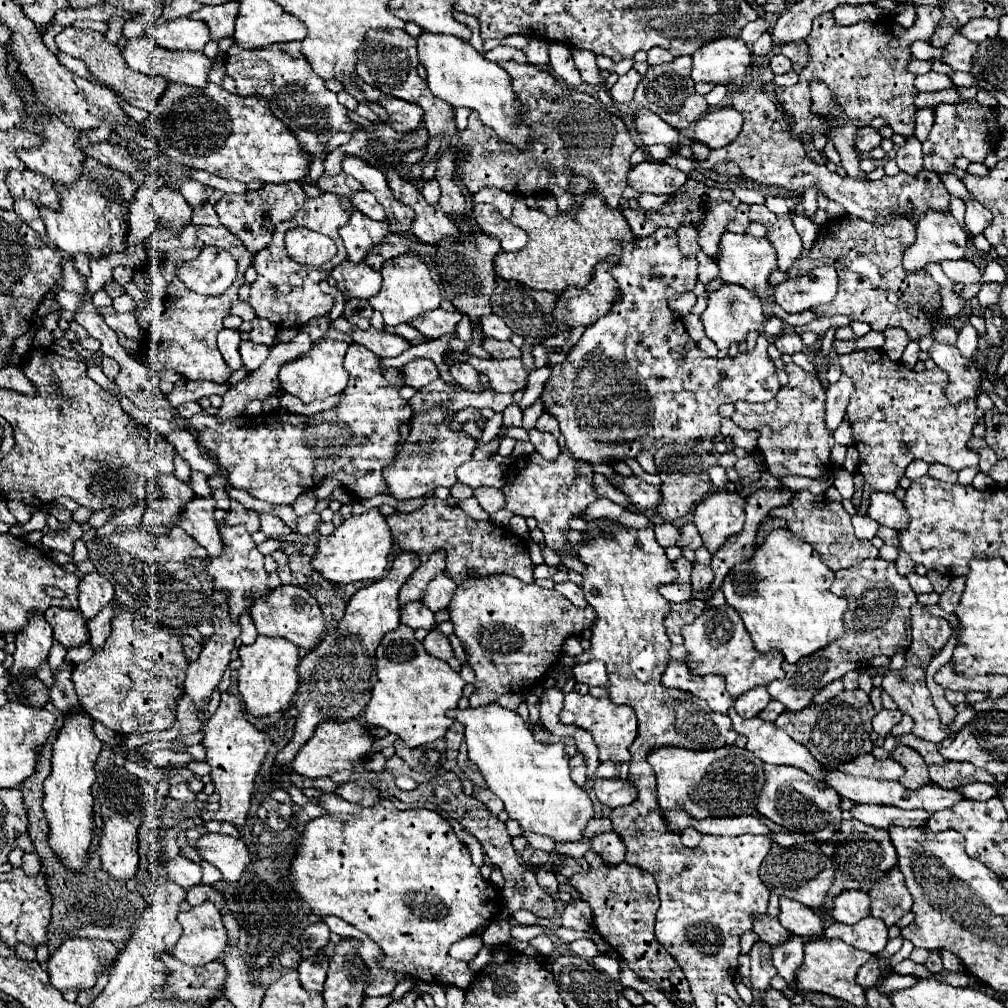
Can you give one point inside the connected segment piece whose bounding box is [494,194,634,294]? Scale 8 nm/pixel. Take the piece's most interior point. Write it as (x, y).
(561, 251)

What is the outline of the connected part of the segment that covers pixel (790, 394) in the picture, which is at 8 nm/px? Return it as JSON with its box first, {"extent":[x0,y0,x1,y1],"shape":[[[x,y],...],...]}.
{"extent":[732,364,836,478],"shape":[[[786,364],[788,382],[780,388],[774,400],[764,404],[736,402],[732,422],[744,430],[758,434],[758,450],[764,456],[770,474],[780,476],[808,476],[820,478],[830,472],[830,450],[836,444],[830,430],[824,424],[826,392],[814,374],[804,372],[796,364]]]}

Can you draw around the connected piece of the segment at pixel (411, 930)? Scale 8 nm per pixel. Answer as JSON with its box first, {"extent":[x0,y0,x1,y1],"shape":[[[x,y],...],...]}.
{"extent":[290,794,502,990],"shape":[[[322,794],[320,806],[326,810],[326,814],[316,818],[316,820],[312,820],[312,822],[308,822],[304,826],[304,832],[302,832],[302,836],[298,840],[298,852],[296,852],[296,856],[292,858],[292,864],[290,864],[290,880],[292,880],[294,892],[308,902],[308,906],[310,906],[310,910],[314,914],[318,914],[318,916],[338,916],[338,918],[346,920],[348,924],[356,926],[358,930],[366,932],[380,946],[380,950],[382,950],[382,954],[386,958],[384,962],[380,962],[382,968],[392,970],[392,972],[410,974],[410,976],[418,978],[418,980],[424,980],[428,984],[438,984],[438,986],[448,986],[450,984],[450,986],[460,986],[460,988],[466,990],[468,984],[474,978],[474,972],[468,968],[466,962],[452,960],[448,950],[450,950],[450,946],[454,942],[470,936],[476,928],[480,928],[482,924],[486,924],[494,916],[498,916],[500,910],[502,910],[502,896],[500,896],[498,888],[492,882],[482,878],[480,870],[470,860],[468,848],[458,840],[458,836],[454,834],[450,824],[436,810],[422,808],[422,810],[406,810],[406,812],[402,812],[388,798],[382,798],[374,806],[360,806],[360,804],[352,804],[352,802],[344,800],[344,798],[340,798],[338,794]]]}

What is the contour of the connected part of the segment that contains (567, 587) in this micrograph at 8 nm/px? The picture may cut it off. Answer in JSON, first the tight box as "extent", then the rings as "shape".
{"extent":[554,580,588,608],"shape":[[[566,580],[566,582],[560,582],[560,584],[556,584],[554,586],[554,590],[558,590],[564,598],[568,598],[574,606],[580,606],[580,608],[584,608],[584,606],[588,606],[586,604],[586,600],[584,600],[584,594],[582,594],[582,588],[578,586],[578,584],[574,584],[574,582],[570,582],[570,580]]]}

